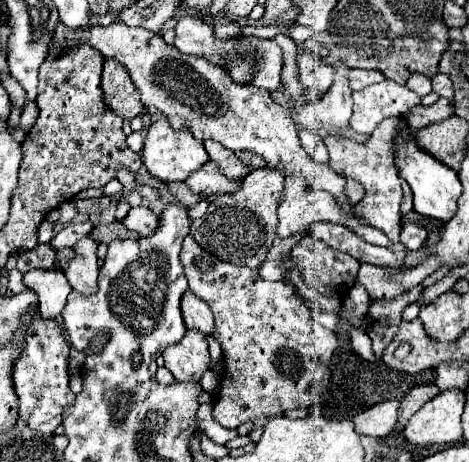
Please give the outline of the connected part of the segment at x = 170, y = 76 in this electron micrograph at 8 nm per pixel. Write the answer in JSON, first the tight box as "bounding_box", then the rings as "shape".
{"bounding_box":[48,22,360,220],"shape":[[[58,22],[48,56],[60,56],[78,44],[92,46],[104,58],[120,60],[128,68],[136,88],[142,92],[142,104],[156,106],[170,120],[172,128],[188,128],[198,140],[212,138],[232,152],[256,152],[268,166],[280,170],[284,176],[292,176],[292,172],[296,172],[312,190],[332,194],[346,218],[360,220],[360,216],[350,210],[352,204],[344,194],[346,178],[336,174],[328,164],[320,164],[308,156],[308,152],[300,146],[296,124],[292,122],[286,106],[276,104],[268,90],[260,90],[252,84],[236,84],[218,64],[212,64],[200,56],[196,58],[182,54],[174,46],[168,46],[160,34],[144,28],[130,28],[126,24],[110,24],[106,28],[68,28]]]}

